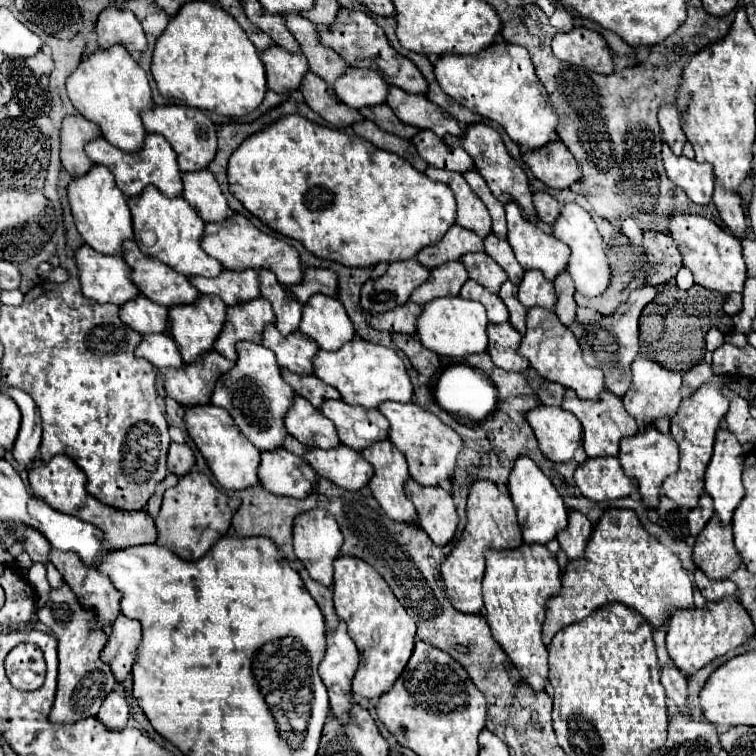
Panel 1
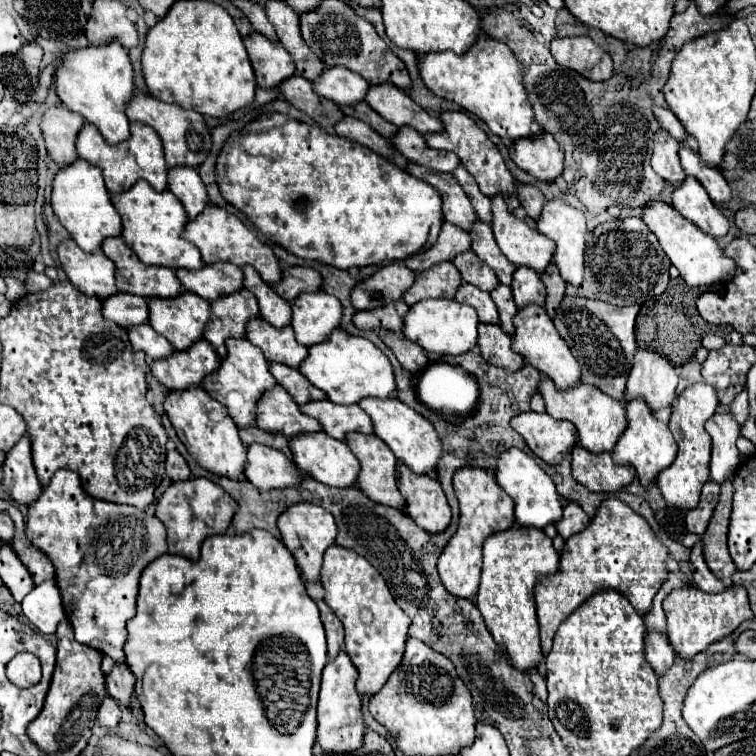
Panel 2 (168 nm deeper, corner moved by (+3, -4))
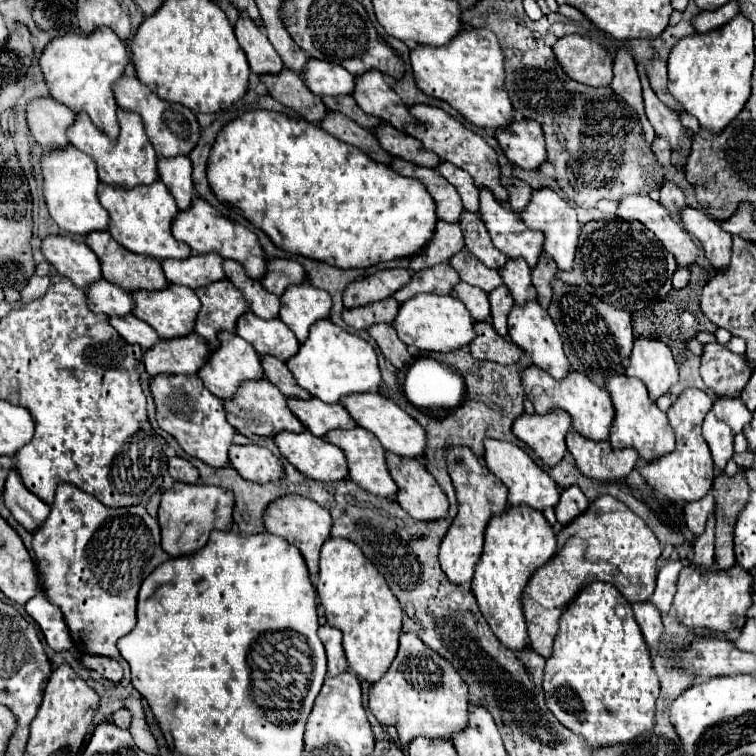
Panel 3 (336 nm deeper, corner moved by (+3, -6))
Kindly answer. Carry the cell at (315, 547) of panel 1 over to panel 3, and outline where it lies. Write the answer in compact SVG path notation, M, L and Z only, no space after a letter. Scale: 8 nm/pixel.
M286 495L280 497L276 501L272 501L266 507L266 515L264 515L264 525L270 533L284 537L288 543L296 545L308 565L310 575L318 573L318 557L320 557L320 547L322 543L330 537L330 529L332 529L332 519L330 513L320 507L318 503L314 503L308 497L298 497L298 495Z

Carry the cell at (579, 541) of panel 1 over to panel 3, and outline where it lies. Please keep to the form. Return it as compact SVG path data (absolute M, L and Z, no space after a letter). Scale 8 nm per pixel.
M572 485L570 489L564 489L564 491L562 491L560 501L558 501L558 505L554 507L556 519L558 519L562 525L566 525L566 523L570 523L572 519L576 519L580 513L584 513L584 509L588 509L588 505L590 505L590 501L584 497L584 493L582 493L576 485Z

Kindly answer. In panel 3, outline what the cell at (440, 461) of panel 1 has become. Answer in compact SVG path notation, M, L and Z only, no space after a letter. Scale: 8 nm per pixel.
M366 393L366 395L348 395L340 401L350 415L354 415L356 423L368 431L372 431L382 447L390 453L396 453L400 457L410 457L410 459L422 459L426 455L426 431L424 427L410 417L402 407L398 407L394 401L386 399L380 393Z

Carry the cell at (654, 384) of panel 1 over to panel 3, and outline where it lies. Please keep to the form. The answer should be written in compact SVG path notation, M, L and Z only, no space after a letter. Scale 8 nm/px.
M636 339L626 375L638 377L646 385L650 399L658 401L658 397L666 395L678 383L678 365L662 341Z

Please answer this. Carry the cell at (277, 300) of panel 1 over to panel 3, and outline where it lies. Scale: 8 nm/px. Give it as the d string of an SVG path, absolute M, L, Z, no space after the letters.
M226 259L224 261L224 271L226 271L228 279L234 283L234 287L244 293L250 309L258 317L262 317L262 319L278 317L278 313L280 313L280 297L276 297L274 293L268 293L258 279L250 279L246 275L244 267L238 265L236 261Z

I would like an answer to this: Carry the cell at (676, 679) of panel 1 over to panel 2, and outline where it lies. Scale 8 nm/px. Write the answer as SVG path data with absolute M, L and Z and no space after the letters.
M648 629L644 649L646 649L646 661L654 667L658 675L662 675L674 661L674 649L670 647L666 631Z

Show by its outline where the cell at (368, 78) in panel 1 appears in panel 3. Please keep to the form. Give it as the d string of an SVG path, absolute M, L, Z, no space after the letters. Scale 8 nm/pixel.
M310 59L302 73L302 79L306 81L306 87L318 97L352 95L356 83L354 75L350 75L344 67L320 59Z

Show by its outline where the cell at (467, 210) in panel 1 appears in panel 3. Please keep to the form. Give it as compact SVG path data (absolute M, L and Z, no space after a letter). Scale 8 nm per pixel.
M392 159L392 169L404 177L414 177L414 179L422 181L426 185L428 193L436 201L438 219L448 221L448 223L458 223L458 219L464 211L462 201L458 199L458 191L454 191L454 187L450 187L450 183L446 183L446 179L442 179L442 175L438 175L438 171L418 167L418 165L414 165L410 161L402 161L402 159Z

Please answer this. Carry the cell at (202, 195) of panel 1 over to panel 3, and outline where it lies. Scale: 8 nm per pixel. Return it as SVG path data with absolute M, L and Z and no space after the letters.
M178 155L178 159L158 159L158 175L160 175L160 181L174 195L178 207L182 211L190 209L192 199L196 195L190 159L184 155Z

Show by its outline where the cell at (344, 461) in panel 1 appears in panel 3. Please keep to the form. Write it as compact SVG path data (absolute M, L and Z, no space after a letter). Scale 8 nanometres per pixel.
M282 431L274 437L280 453L306 477L314 481L340 481L348 475L346 455L340 447L312 435L310 431Z

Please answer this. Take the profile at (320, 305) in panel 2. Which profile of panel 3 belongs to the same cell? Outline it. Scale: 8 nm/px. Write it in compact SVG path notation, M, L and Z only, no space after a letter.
M310 283L292 285L284 291L280 319L294 331L300 343L306 341L308 329L322 319L328 319L332 299L330 293L312 287Z

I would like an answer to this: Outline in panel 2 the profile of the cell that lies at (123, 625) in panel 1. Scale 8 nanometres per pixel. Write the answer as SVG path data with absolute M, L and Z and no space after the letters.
M114 665L112 673L106 675L106 689L108 695L114 697L124 707L132 707L132 693L134 693L134 675L130 673L128 665Z

